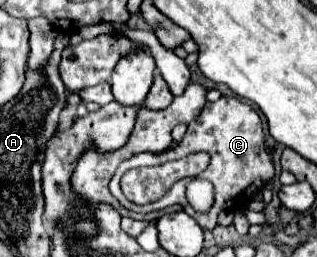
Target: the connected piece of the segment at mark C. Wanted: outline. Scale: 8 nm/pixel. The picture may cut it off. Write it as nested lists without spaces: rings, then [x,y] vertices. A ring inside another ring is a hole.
[[[221,96],[217,102],[207,102],[205,108],[201,110],[199,118],[193,120],[187,128],[187,134],[185,138],[173,146],[171,150],[165,150],[161,154],[137,154],[129,160],[125,160],[117,172],[113,174],[111,178],[111,194],[129,210],[133,212],[151,212],[151,210],[163,210],[171,204],[181,204],[183,210],[187,210],[189,216],[193,216],[197,220],[197,224],[201,228],[209,228],[213,230],[217,226],[217,214],[223,212],[223,210],[235,210],[243,204],[247,204],[253,194],[257,194],[269,180],[273,178],[273,162],[271,162],[271,156],[267,152],[267,148],[263,146],[263,128],[261,128],[261,118],[259,114],[247,104],[247,102],[241,102],[237,98],[227,98],[227,96]],[[195,152],[207,152],[211,156],[211,162],[207,166],[205,172],[201,172],[197,178],[205,178],[213,184],[215,188],[215,198],[217,202],[213,204],[213,208],[207,212],[207,214],[199,214],[195,212],[187,198],[185,198],[185,186],[189,180],[179,180],[161,200],[157,202],[151,202],[151,204],[135,204],[135,202],[129,202],[125,198],[125,194],[121,192],[121,176],[131,170],[131,168],[139,168],[139,166],[159,166],[159,164],[165,164],[165,162],[171,162],[171,160],[179,160],[187,154],[195,154]],[[235,200],[235,206],[229,206],[231,202]]]

